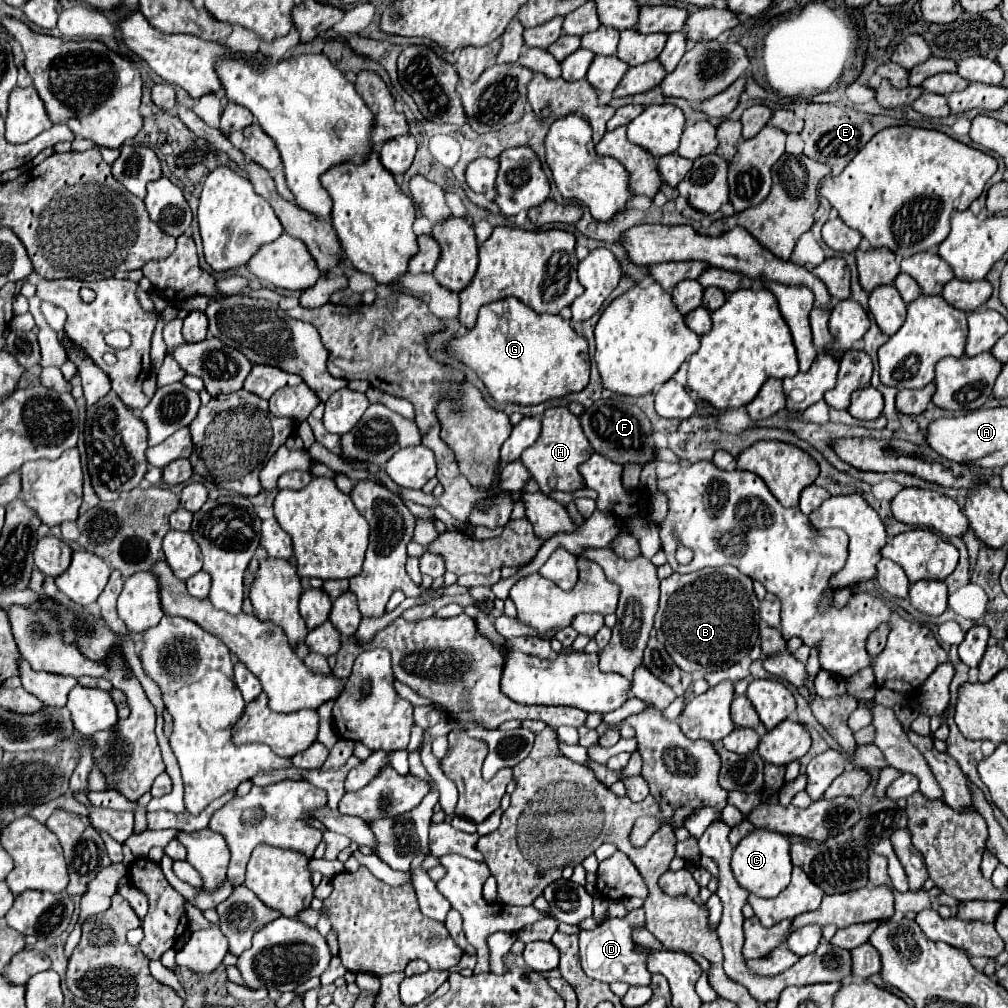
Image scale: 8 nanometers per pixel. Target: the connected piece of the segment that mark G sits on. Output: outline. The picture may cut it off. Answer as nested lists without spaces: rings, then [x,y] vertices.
[[[516,297],[484,305],[476,327],[456,337],[448,351],[478,373],[496,401],[538,405],[548,399],[578,393],[588,385],[588,341],[576,335],[570,321],[560,315],[538,315]]]

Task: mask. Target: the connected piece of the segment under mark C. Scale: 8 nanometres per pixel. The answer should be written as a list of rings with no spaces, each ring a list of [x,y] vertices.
[[[754,829],[748,833],[732,853],[732,871],[736,881],[758,897],[776,897],[790,883],[790,841],[770,829]]]

